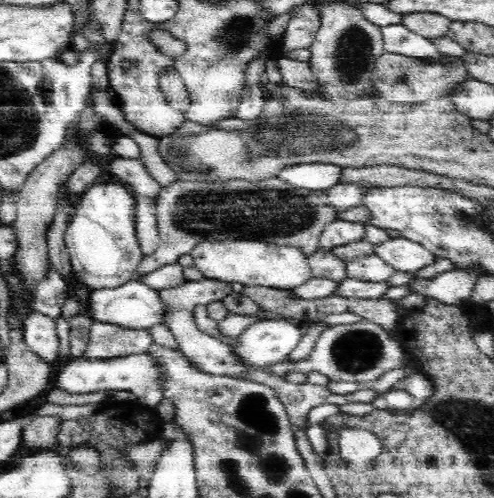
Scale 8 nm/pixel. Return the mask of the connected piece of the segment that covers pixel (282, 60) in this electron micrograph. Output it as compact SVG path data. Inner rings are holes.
M279 54L276 63L282 76L282 84L300 90L312 90L317 95L318 83L314 71L310 69L310 61L288 59Z

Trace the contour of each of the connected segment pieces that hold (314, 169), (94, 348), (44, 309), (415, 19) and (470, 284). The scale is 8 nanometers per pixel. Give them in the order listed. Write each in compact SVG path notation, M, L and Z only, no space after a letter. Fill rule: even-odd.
M310 163L283 168L280 172L277 172L276 177L286 183L290 183L292 186L322 193L324 189L332 188L332 186L340 183L340 172L342 172L342 167L332 163Z
M93 321L89 332L89 346L84 360L120 358L149 350L154 343L145 328L124 328L115 324Z
M51 268L37 285L31 300L32 309L55 319L62 314L62 306L68 298L69 286L58 271Z
M412 12L404 14L401 23L408 30L434 40L445 36L453 20L434 12Z
M454 269L442 272L435 278L417 278L407 286L416 295L432 297L444 304L460 305L468 301L477 278L474 274Z

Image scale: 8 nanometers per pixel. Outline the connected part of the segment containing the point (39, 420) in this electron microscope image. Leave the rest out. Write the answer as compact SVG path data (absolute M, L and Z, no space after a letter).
M37 416L22 432L22 445L38 450L52 449L58 446L58 428L63 420L54 416Z

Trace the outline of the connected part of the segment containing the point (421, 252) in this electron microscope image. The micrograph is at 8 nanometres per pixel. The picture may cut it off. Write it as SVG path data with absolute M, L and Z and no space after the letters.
M397 236L377 246L375 254L396 271L414 273L430 264L436 256L424 246Z

